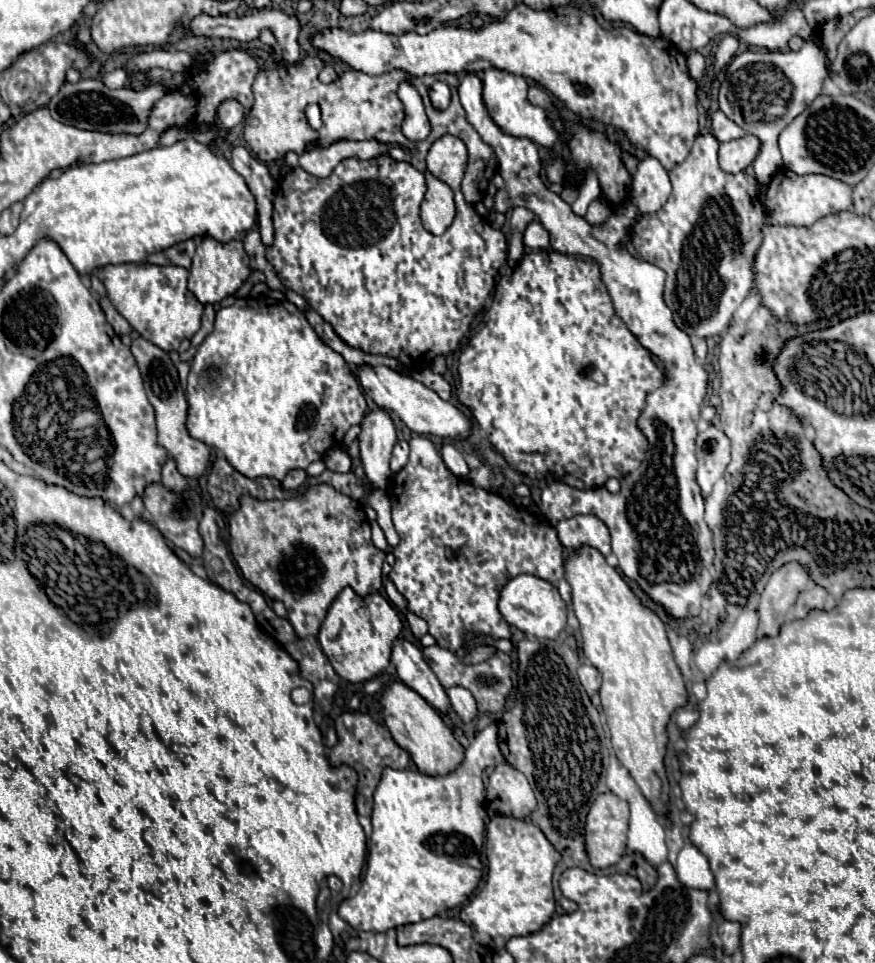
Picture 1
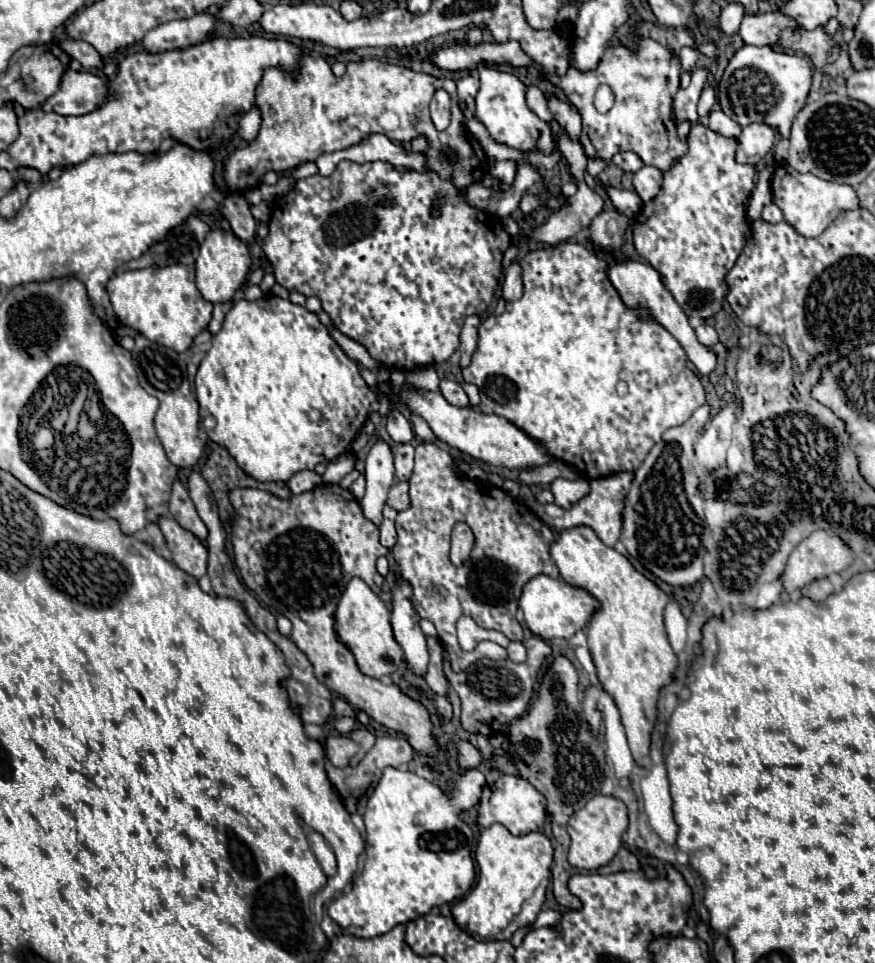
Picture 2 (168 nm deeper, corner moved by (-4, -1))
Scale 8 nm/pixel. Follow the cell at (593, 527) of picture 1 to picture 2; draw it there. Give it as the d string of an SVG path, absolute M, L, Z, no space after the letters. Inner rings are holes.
M614 473L596 481L590 481L592 491L580 499L572 509L562 509L558 505L540 505L534 503L534 511L536 515L554 531L564 531L564 529L572 529L572 527L580 527L586 525L590 529L594 529L594 533L602 539L602 543L606 547L614 547L618 537L620 537L620 527L622 527L622 507L624 507L624 497L628 493L632 481L632 473Z

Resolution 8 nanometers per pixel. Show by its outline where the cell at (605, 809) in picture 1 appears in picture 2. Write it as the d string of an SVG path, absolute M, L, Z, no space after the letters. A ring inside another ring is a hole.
M594 795L578 813L570 817L568 835L570 835L570 853L568 861L578 869L596 871L608 865L622 847L622 835L628 829L628 809L626 805L612 795Z

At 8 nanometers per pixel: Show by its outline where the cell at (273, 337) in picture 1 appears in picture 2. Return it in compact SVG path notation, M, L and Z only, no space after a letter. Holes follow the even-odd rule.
M264 295L262 299L256 299L256 301L242 299L242 301L234 303L234 307L226 313L222 329L212 337L210 351L200 361L194 387L196 387L196 399L200 403L200 427L206 431L206 435L214 443L226 447L228 453L236 459L238 467L242 471L246 471L250 477L254 477L256 481L288 481L298 471L304 471L304 469L314 471L314 467L318 463L330 463L334 457L338 457L350 449L354 437L364 427L364 421L368 417L368 409L370 409L372 401L376 401L376 395L368 389L366 381L362 379L362 375L358 371L358 365L350 357L346 357L346 353L336 345L336 341L330 337L328 329L318 321L318 317L314 313L310 313L306 307L294 305L276 295ZM206 417L214 419L212 429L204 427Z

